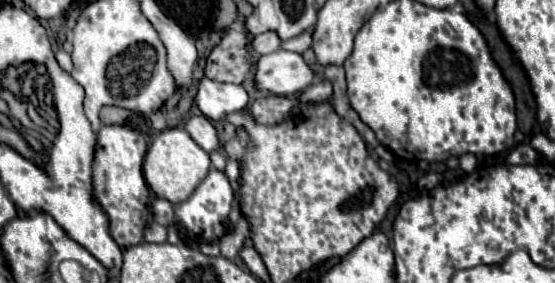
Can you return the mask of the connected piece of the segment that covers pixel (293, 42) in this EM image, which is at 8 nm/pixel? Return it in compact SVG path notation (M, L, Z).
M304 32L304 34L296 36L296 38L290 38L286 44L282 44L282 48L284 48L284 50L290 50L290 52L296 52L296 54L302 54L302 52L308 50L310 44L312 44L312 36L310 36L310 34L312 34L312 32Z

